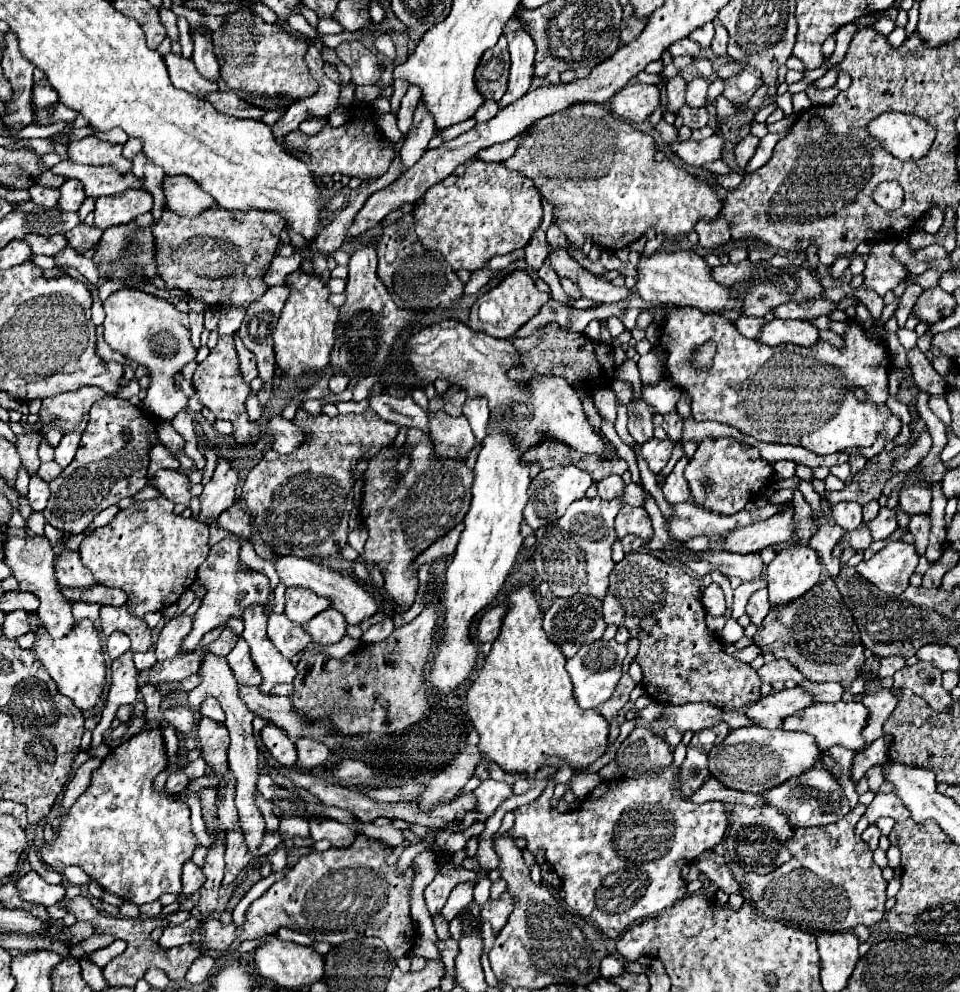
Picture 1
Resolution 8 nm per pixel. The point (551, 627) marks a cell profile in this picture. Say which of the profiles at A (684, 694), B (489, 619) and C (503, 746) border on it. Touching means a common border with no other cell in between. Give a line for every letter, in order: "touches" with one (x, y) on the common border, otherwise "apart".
A: touches (601, 614)
B: apart
C: touches (550, 639)

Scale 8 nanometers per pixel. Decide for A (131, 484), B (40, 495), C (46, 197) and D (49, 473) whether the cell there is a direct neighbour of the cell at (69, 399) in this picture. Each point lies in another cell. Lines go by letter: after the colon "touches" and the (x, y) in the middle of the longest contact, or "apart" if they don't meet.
A: touches (96, 401)
B: apart
C: apart
D: apart

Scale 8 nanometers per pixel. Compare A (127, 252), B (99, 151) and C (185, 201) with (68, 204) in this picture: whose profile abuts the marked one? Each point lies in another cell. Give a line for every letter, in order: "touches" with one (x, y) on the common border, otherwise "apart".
A: apart
B: apart
C: apart

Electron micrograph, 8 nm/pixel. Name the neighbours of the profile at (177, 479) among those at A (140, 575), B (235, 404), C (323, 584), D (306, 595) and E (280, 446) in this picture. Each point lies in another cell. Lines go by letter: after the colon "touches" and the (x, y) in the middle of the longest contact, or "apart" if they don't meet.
A: touches (168, 499)
B: apart
C: apart
D: apart
E: apart

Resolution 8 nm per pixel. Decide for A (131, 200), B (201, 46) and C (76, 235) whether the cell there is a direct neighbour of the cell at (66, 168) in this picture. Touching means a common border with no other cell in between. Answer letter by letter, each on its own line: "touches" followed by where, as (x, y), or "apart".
A: touches (120, 193)
B: apart
C: apart

